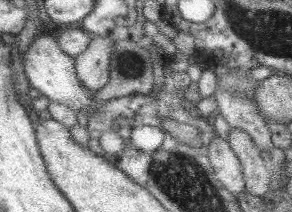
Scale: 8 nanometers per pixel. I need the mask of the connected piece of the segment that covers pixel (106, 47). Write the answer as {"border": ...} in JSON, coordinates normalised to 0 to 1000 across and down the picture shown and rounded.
{"border":[[[318,170],[291,250],[257,274],[271,368],[322,443],[373,396],[394,231],[397,189],[380,175]]]}

